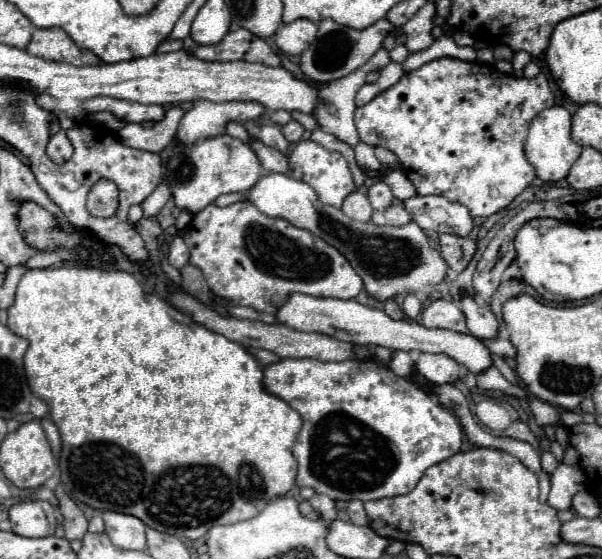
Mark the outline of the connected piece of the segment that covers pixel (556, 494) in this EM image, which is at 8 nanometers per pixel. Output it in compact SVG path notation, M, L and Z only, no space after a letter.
M560 463L550 479L548 505L554 509L568 509L574 493L586 489L586 477L578 465Z

